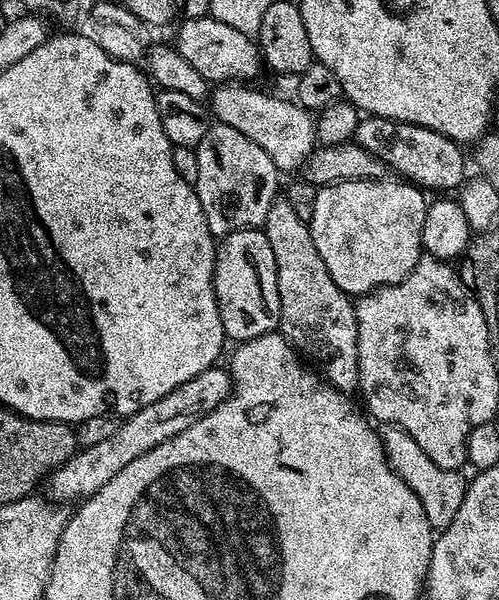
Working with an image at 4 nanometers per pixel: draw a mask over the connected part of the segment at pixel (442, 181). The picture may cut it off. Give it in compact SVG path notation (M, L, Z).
M376 115L363 117L360 118L359 128L355 131L354 142L369 149L373 157L385 161L387 168L396 176L420 189L435 191L431 193L454 192L463 186L468 174L467 167L463 164L464 148L449 137L433 129L425 129L421 125L389 121Z

